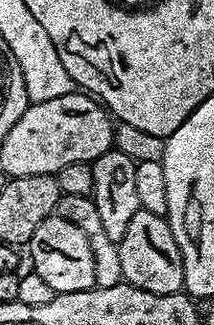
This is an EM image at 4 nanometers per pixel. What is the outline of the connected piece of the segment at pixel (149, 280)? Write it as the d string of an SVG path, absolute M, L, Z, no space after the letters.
M139 209L136 217L128 221L128 233L118 242L122 278L136 289L157 295L177 295L184 287L182 254L172 237L170 224L163 216Z

